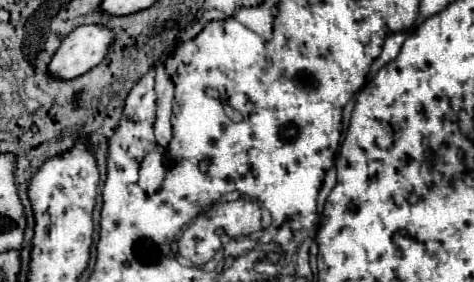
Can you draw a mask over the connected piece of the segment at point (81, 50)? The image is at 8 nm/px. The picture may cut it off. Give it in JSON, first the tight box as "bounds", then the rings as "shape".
{"bounds":[49,25,115,79],"shape":[[[81,25],[73,29],[51,59],[49,73],[59,79],[75,79],[99,65],[115,41],[115,31],[105,25]]]}

